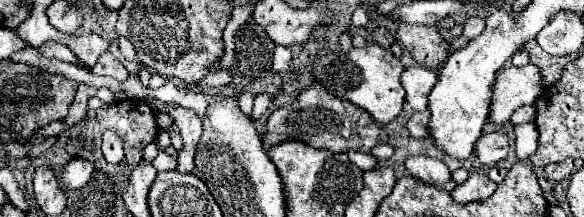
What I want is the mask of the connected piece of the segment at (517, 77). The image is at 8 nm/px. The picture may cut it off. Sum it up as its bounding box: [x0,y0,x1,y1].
[487,64,541,128]

